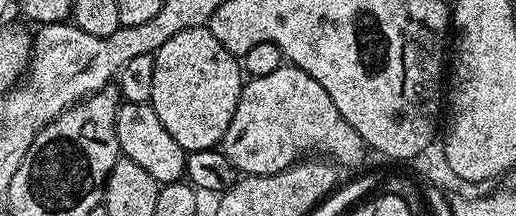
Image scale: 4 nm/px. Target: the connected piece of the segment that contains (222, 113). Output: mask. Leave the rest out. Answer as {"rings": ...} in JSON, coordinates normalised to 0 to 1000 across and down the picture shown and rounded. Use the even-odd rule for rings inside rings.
{"rings":[[[405,120],[380,134],[357,134],[357,153],[341,153],[341,171],[318,190],[310,227],[300,236],[298,315],[295,319],[293,505],[310,542],[310,579],[333,616],[357,694],[364,708],[388,690],[415,690],[428,667],[434,616],[442,616],[442,579],[450,560],[450,523],[457,523],[457,486],[465,468],[465,431],[473,398],[473,315],[463,278],[419,171],[411,171]]]}

